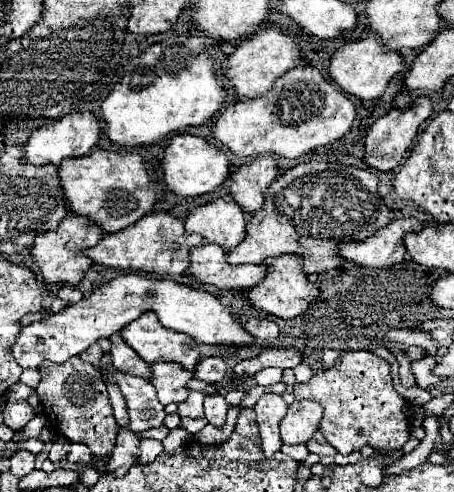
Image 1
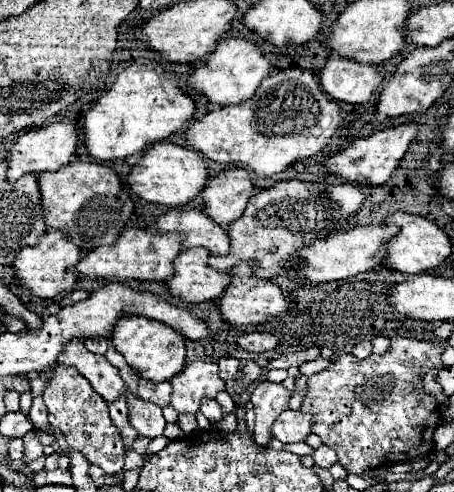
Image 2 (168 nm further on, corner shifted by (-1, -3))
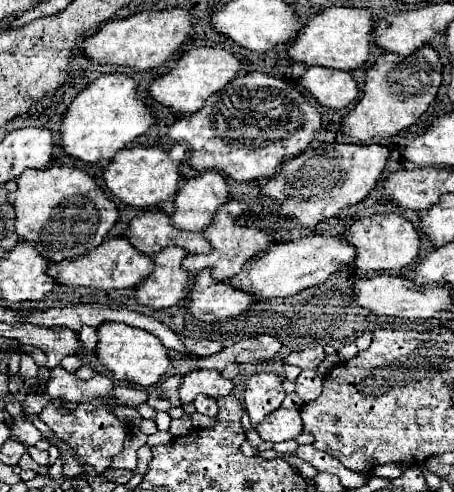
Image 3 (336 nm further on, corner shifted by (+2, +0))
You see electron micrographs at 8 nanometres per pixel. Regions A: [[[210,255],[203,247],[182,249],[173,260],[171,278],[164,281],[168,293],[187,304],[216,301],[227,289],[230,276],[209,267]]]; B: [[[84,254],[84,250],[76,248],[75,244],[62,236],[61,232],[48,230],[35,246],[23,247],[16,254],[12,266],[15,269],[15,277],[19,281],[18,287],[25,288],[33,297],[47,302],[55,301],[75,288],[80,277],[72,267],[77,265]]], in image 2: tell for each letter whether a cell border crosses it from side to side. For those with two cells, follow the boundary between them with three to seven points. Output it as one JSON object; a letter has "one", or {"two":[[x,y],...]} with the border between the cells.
{"A":"one","B":"one"}

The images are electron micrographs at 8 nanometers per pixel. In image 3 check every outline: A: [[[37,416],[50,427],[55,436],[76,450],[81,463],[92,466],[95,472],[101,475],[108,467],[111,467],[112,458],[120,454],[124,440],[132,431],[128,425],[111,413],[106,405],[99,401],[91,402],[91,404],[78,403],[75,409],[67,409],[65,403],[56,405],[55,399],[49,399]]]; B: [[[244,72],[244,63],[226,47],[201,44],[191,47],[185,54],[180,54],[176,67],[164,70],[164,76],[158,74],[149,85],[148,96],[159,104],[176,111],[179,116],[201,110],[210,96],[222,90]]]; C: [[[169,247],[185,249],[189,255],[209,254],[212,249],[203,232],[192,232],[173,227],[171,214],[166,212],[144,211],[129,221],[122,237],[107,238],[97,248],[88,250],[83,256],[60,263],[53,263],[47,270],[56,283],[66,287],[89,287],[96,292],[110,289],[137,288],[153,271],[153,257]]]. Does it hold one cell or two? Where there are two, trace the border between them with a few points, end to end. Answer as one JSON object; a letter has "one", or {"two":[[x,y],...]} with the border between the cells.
{"A":"one","B":"one","C":{"two":[[122,236],[140,252],[152,257]]}}

